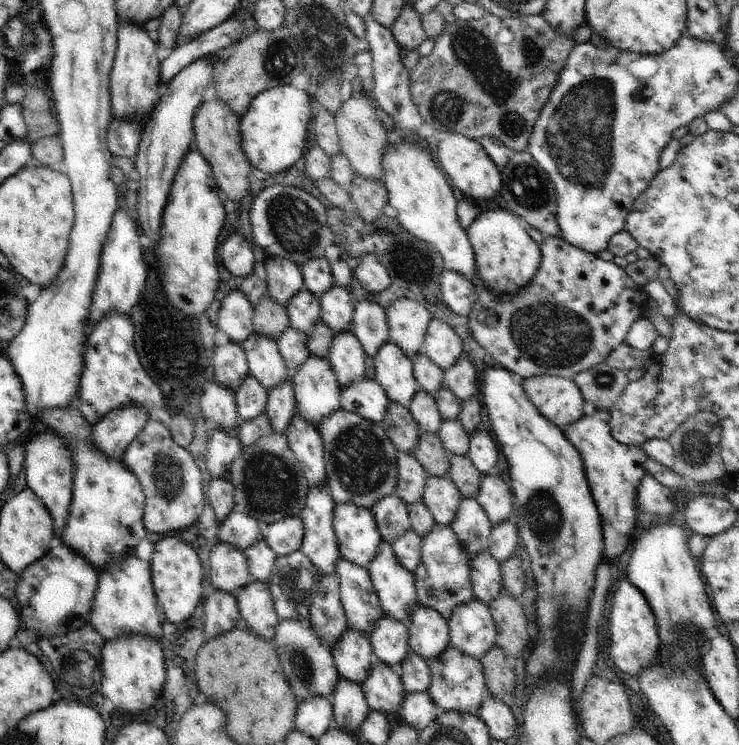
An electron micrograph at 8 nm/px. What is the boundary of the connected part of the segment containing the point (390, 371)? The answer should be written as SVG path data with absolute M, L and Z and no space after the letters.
M384 342L374 356L375 380L391 402L410 406L419 385L414 378L413 362L396 342Z

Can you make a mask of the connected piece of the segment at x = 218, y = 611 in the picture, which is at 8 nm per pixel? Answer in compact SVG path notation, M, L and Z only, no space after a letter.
M214 590L205 600L204 608L204 636L208 641L228 634L230 629L242 623L237 595L234 593Z

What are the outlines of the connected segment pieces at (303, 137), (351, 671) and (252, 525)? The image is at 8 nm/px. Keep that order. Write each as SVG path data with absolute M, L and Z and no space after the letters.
M280 85L270 90L260 92L248 106L246 114L239 118L240 121L240 138L242 138L242 150L248 158L248 162L253 168L258 168L268 174L278 174L288 170L296 160L302 158L306 153L307 147L311 140L311 117L310 114L310 95L307 91L297 90L292 85Z
M348 624L346 632L331 648L331 653L341 678L362 684L374 665L374 654L369 636L354 630Z
M233 509L228 518L220 523L218 538L240 549L247 549L262 536L258 530L257 520L241 509Z

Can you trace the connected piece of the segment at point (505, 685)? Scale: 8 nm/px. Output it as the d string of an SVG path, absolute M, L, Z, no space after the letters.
M492 646L481 658L481 663L485 672L487 692L491 696L496 700L502 700L506 694L514 692L516 674L510 668L510 662L502 648Z

